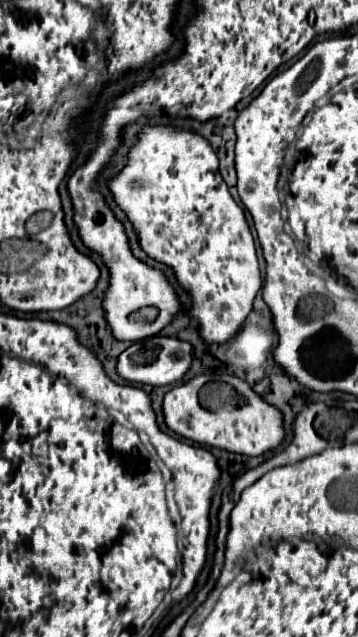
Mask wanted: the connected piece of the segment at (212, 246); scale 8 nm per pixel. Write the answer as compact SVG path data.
M172 126L144 128L124 170L110 182L116 204L128 214L138 232L138 240L148 256L174 268L178 282L190 292L190 316L198 318L200 334L206 342L228 342L246 320L254 296L262 288L254 238L244 210L234 202L226 182L218 172L218 158L212 146L198 134Z

